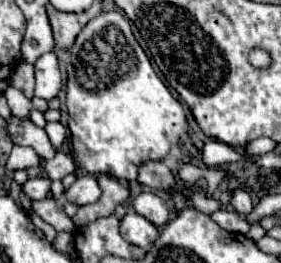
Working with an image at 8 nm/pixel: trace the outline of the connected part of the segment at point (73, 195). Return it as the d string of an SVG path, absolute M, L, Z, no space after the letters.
M83 174L79 176L67 190L65 190L65 198L67 202L75 204L75 206L85 206L85 204L95 204L101 196L101 188L95 180L95 176L91 174Z

